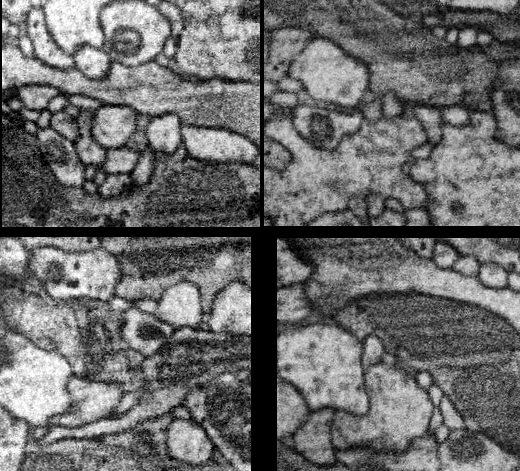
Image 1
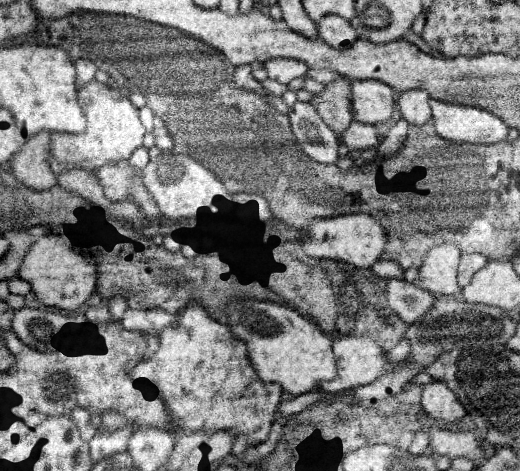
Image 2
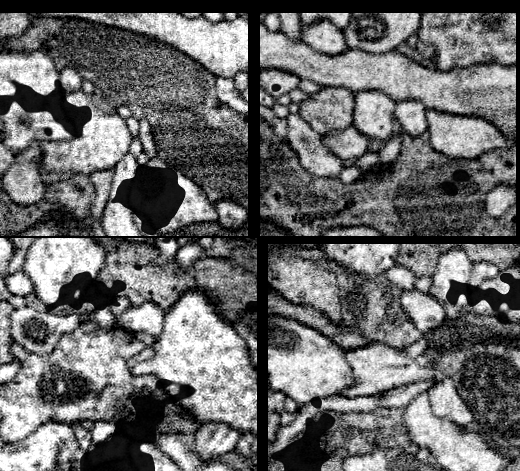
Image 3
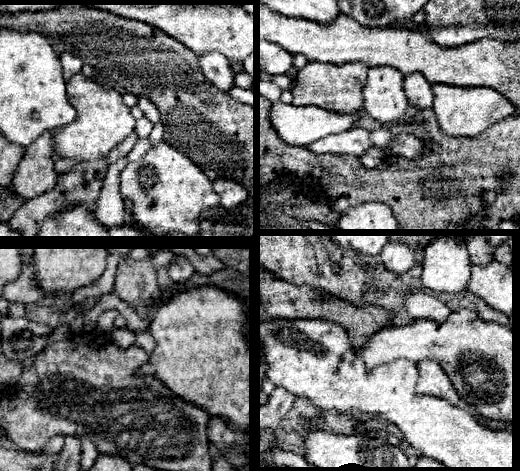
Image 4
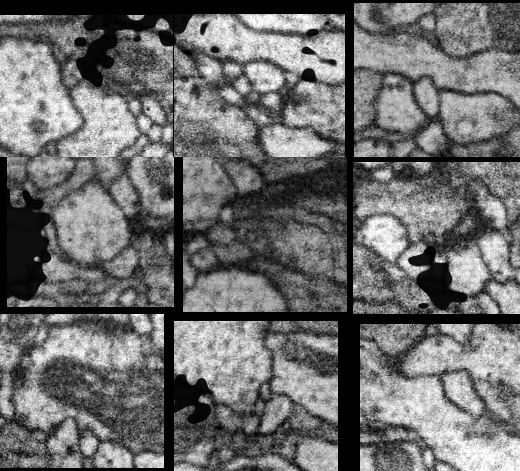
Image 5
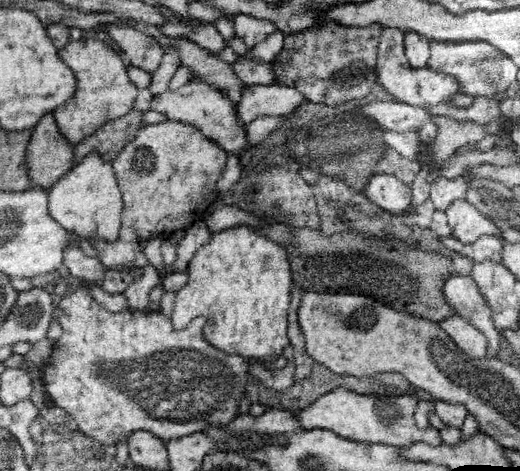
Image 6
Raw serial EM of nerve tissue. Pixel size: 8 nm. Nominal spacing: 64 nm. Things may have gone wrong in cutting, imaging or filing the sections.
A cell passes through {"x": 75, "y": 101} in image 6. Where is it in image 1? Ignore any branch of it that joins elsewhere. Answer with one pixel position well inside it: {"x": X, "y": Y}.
{"x": 401, "y": 411}

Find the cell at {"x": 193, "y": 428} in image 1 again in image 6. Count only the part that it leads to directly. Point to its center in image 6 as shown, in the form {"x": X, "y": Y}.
{"x": 471, "y": 341}

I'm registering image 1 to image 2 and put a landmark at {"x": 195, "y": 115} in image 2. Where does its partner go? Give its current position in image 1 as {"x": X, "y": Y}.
{"x": 482, "y": 389}

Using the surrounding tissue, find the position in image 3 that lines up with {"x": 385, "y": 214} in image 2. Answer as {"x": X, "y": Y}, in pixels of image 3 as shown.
{"x": 381, "y": 227}

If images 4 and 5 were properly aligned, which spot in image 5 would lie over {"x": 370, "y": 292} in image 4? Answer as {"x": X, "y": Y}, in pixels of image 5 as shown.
{"x": 385, "y": 301}

